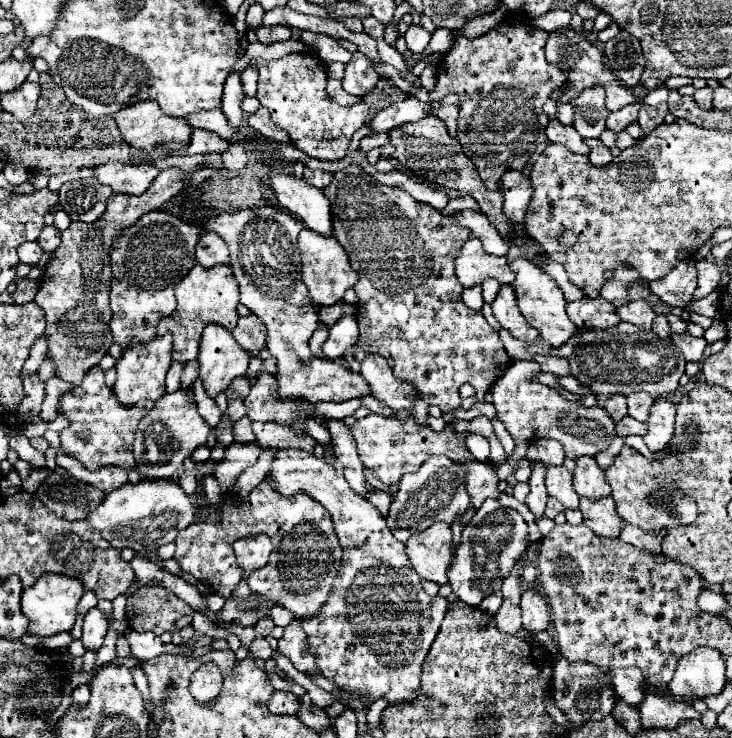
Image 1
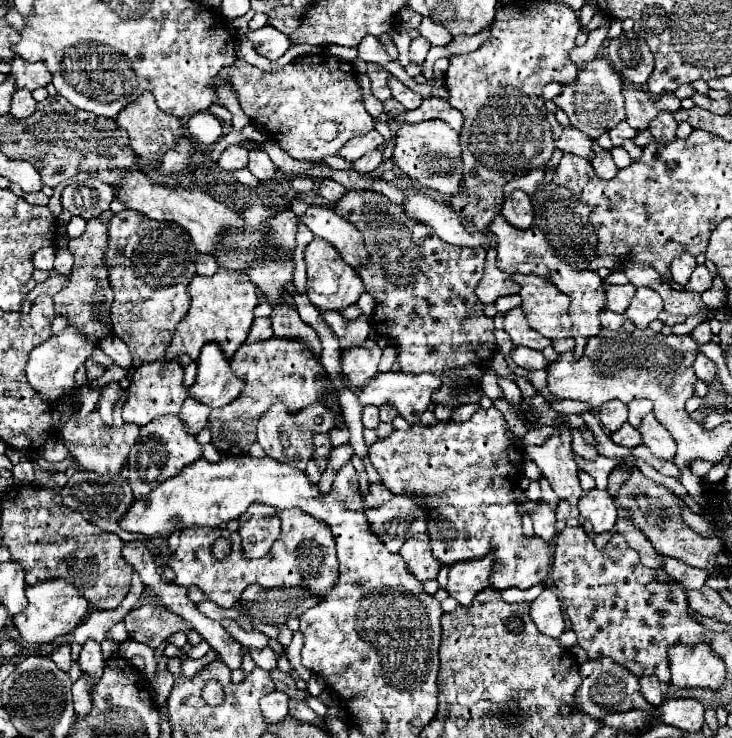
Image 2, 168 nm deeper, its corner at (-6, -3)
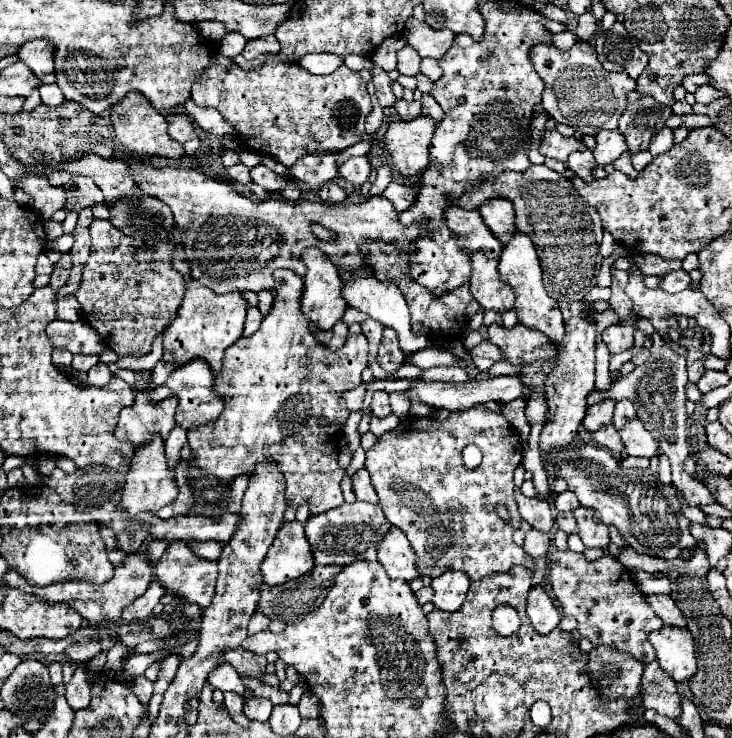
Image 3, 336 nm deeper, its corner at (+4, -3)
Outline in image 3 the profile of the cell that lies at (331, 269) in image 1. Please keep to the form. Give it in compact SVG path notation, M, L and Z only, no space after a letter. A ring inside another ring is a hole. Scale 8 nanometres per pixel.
M308 249L302 255L308 269L302 291L302 311L320 329L332 329L342 319L348 303L342 297L342 281L336 265L318 249Z

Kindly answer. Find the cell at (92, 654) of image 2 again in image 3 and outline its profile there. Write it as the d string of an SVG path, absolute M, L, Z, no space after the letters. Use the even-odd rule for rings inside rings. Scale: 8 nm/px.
M76 667L70 685L66 685L66 699L74 711L86 709L90 705L90 683L84 667Z

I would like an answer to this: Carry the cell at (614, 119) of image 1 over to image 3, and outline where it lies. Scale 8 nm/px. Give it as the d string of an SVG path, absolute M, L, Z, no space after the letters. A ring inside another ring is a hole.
M618 129L614 131L598 131L596 135L596 149L594 149L594 159L598 165L608 165L616 157L620 157L628 147L624 143L624 135L620 135Z

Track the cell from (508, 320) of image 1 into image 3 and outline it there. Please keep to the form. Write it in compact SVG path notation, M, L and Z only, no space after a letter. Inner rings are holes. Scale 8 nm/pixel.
M494 323L488 327L488 339L498 345L514 365L528 365L536 359L550 359L556 353L556 347L544 333L532 331L522 323L516 323L512 329Z

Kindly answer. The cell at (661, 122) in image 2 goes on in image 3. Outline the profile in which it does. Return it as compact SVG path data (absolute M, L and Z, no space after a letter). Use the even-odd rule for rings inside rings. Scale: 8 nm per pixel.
M664 127L664 129L660 129L654 137L652 137L652 143L650 143L650 147L648 147L648 151L656 157L656 155L662 155L662 153L666 153L670 147L674 145L674 137L672 137L672 129L668 129L668 127Z

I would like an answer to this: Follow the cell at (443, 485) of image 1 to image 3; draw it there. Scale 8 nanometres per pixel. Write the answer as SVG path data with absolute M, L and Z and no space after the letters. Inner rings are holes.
M354 501L342 503L340 507L326 513L312 515L306 521L306 537L310 541L316 565L346 565L354 559L374 561L376 545L380 543L384 533L388 533L388 527L392 527L392 523L388 523L380 505Z

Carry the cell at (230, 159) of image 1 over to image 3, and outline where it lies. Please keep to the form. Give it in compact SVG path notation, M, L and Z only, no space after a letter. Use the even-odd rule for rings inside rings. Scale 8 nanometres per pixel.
M256 165L250 169L250 175L252 175L252 181L258 183L260 187L268 189L268 191L280 191L284 189L286 185L286 179L276 175L274 171L270 171L266 165Z

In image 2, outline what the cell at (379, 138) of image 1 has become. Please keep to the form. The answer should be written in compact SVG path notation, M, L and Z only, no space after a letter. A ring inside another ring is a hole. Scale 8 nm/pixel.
M374 149L374 151L366 153L364 157L360 157L360 159L352 165L352 169L354 169L356 173L360 173L360 175L366 175L366 173L372 173L380 163L382 163L382 153Z

